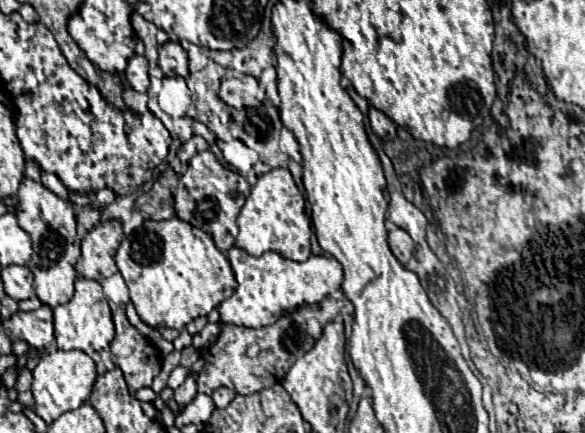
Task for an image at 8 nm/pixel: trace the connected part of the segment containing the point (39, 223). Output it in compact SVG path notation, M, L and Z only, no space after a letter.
M24 179L18 191L18 211L16 211L20 227L32 239L32 259L28 263L34 273L34 293L42 301L42 305L58 307L72 299L76 271L74 263L80 255L80 245L76 243L76 215L74 207L68 201L62 201L42 183L34 183L32 179Z

